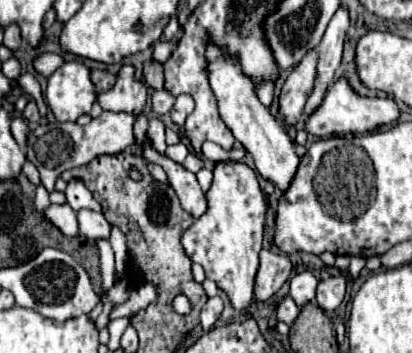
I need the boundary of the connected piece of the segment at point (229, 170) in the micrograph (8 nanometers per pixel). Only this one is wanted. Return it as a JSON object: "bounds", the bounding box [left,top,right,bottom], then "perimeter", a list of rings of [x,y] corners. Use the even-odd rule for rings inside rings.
{"bounds":[182,162,266,310],"perimeter":[[[216,162],[212,174],[214,174],[212,186],[206,192],[208,208],[188,230],[184,230],[182,246],[192,262],[202,264],[206,278],[214,280],[218,288],[222,288],[228,294],[232,306],[244,310],[254,302],[254,274],[258,272],[258,250],[262,248],[266,200],[264,200],[264,192],[258,186],[258,178],[254,170],[242,162]]]}

